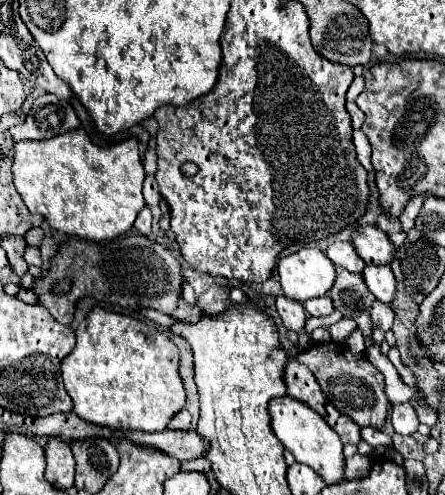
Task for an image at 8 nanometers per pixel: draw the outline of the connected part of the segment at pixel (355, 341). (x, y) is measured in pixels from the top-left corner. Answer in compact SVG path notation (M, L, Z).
M356 328L356 330L348 336L346 344L348 344L348 348L350 348L352 352L364 352L364 338L362 338L362 330Z

